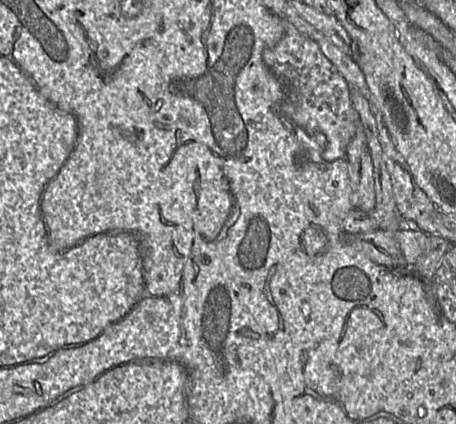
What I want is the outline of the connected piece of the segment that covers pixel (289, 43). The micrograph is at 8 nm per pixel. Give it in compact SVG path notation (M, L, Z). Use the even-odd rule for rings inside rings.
M283 20L282 23L284 36L274 47L264 51L263 61L285 89L284 111L297 126L304 129L308 134L324 134L327 144L322 157L325 161L333 162L337 159L345 159L347 146L360 126L359 113L352 104L348 83L333 63L322 53L314 40L304 36L291 23Z

